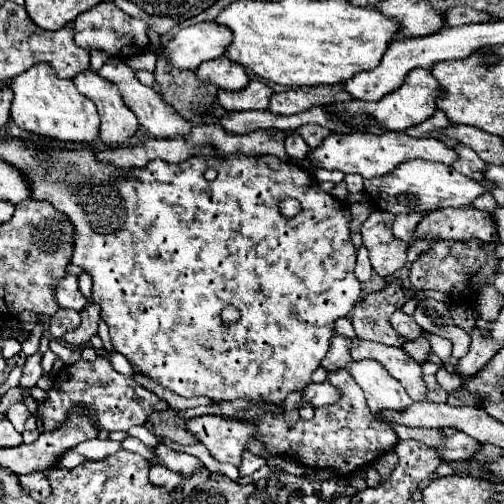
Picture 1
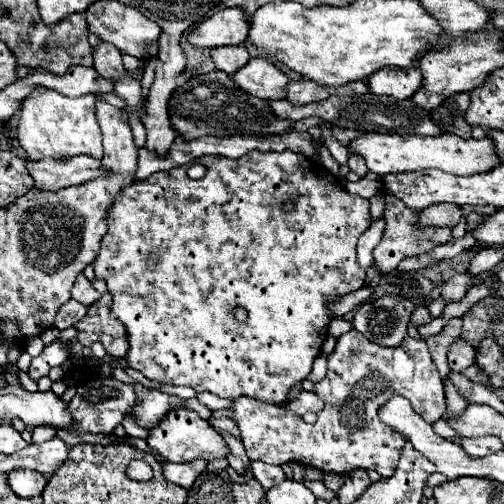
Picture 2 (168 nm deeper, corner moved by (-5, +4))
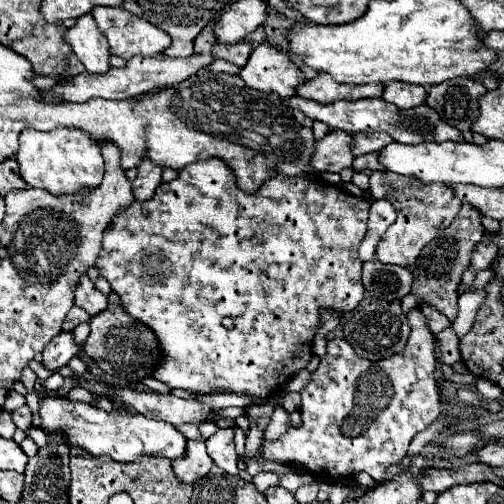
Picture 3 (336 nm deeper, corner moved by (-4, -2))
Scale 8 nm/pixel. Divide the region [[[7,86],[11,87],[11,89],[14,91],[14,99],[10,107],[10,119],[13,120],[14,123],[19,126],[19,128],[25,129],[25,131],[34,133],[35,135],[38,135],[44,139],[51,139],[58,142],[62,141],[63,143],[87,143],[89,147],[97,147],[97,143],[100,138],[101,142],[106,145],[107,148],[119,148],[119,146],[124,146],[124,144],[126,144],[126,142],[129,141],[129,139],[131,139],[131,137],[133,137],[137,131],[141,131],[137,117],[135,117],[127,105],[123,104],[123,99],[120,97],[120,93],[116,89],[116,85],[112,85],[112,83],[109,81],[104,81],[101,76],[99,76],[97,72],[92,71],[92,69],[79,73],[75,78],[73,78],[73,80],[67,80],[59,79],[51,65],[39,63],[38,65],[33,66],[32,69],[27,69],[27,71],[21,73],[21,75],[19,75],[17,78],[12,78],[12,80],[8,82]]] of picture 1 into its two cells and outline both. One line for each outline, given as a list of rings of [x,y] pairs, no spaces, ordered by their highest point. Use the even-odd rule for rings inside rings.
[[[39,63],[38,65],[33,66],[32,69],[27,69],[27,71],[21,73],[21,75],[19,75],[17,78],[12,78],[12,80],[8,82],[7,86],[11,87],[11,89],[13,89],[14,91],[14,99],[10,107],[10,119],[13,120],[14,123],[19,126],[19,128],[25,129],[25,131],[34,133],[35,135],[38,135],[39,137],[42,137],[44,139],[51,139],[58,142],[62,141],[63,143],[87,143],[89,147],[97,147],[97,143],[100,138],[100,120],[99,115],[97,114],[95,103],[93,103],[91,99],[82,96],[81,93],[77,91],[72,80],[59,79],[59,77],[56,76],[56,73],[51,65]]]
[[[92,69],[79,73],[72,82],[82,96],[95,103],[100,120],[100,139],[107,148],[124,146],[137,131],[141,131],[137,117],[123,104],[116,85],[104,81]]]

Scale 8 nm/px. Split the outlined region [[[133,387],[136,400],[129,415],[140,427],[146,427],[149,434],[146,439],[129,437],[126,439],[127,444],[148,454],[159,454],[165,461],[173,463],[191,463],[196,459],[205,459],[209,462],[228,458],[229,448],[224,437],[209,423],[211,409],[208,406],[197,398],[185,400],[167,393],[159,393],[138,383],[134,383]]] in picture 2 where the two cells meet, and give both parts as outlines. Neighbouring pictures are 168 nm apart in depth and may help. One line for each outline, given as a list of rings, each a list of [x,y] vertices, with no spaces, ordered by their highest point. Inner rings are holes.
[[[138,383],[133,385],[136,395],[131,415],[140,427],[153,429],[166,418],[173,409],[187,408],[196,412],[202,419],[211,419],[211,409],[202,404],[197,398],[182,399],[178,396],[159,393],[157,390],[143,387]]]
[[[187,408],[173,409],[159,425],[149,429],[146,439],[129,437],[126,442],[145,453],[159,454],[165,461],[173,461],[173,463],[191,463],[196,459],[205,459],[209,462],[228,458],[229,454],[228,445],[225,444],[221,432],[210,425],[209,420],[202,419],[196,412]]]

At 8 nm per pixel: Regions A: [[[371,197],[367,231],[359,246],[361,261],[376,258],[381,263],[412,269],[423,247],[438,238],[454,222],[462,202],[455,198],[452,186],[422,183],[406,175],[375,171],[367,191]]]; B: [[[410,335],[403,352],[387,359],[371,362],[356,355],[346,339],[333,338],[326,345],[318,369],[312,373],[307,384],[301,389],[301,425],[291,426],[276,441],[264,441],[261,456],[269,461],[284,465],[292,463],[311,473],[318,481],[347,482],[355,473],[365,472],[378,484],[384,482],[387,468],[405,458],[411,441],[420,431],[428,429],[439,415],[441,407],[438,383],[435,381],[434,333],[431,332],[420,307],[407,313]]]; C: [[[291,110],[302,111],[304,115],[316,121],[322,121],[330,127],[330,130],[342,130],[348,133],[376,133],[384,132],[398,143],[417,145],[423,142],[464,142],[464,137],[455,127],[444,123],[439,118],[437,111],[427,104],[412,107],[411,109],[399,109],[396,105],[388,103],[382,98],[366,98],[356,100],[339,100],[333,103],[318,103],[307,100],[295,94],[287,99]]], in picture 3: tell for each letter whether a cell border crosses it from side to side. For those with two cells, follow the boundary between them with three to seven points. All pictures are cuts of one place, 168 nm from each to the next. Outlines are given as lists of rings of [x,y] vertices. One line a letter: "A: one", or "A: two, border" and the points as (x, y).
A: two, border (371, 199), (386, 199), (396, 211), (395, 220), (384, 231), (376, 244), (375, 257)
B: one
C: one

